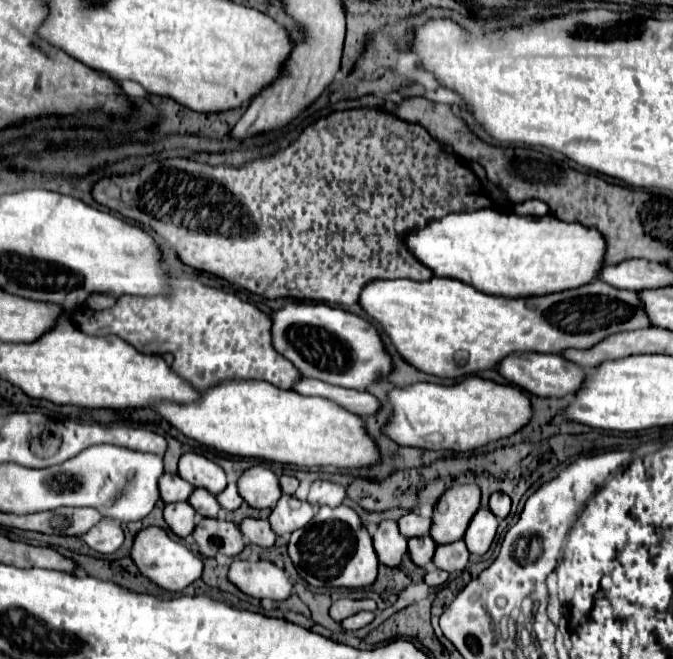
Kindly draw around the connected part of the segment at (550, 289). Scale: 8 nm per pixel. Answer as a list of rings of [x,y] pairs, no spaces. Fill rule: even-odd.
[[[479,209],[469,213],[451,213],[439,221],[431,221],[425,229],[413,231],[405,237],[411,253],[439,277],[457,277],[483,293],[497,293],[499,297],[539,297],[541,293],[559,293],[561,289],[579,289],[597,281],[597,273],[605,261],[605,237],[597,229],[581,223],[565,223],[557,217],[519,217],[515,213],[499,213],[493,209]]]

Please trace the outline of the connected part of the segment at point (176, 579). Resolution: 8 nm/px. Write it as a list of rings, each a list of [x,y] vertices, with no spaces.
[[[145,527],[135,535],[133,547],[131,547],[131,559],[137,565],[139,573],[159,587],[167,591],[183,591],[187,585],[191,585],[195,579],[201,577],[203,561],[195,553],[191,553],[183,543],[171,539],[171,535],[161,527]]]

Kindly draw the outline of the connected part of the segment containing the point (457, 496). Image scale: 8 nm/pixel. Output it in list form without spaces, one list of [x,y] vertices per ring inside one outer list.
[[[457,485],[441,495],[433,511],[429,533],[437,545],[463,539],[469,521],[479,509],[479,497],[477,485]]]

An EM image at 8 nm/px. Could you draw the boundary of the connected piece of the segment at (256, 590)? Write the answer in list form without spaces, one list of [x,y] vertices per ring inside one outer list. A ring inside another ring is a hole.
[[[233,559],[227,579],[245,595],[255,599],[283,601],[291,595],[291,583],[271,561],[241,561]]]

